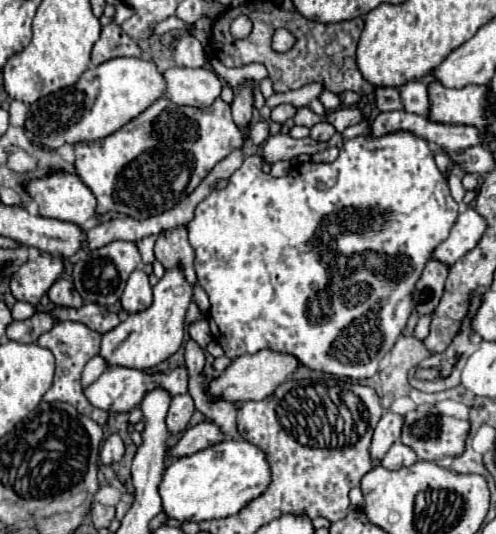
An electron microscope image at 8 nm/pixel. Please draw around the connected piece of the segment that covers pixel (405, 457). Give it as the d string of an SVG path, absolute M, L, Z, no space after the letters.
M395 442L389 452L385 454L385 458L381 460L383 468L387 470L399 470L399 468L405 468L405 466L411 466L415 464L419 458L415 456L415 452L411 452L411 448L407 448L403 442Z

